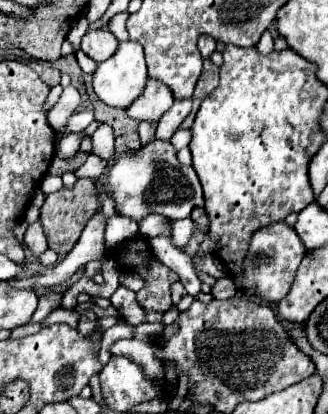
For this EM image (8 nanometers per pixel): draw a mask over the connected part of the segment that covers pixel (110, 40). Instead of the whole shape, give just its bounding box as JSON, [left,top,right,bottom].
[80,28,118,62]

